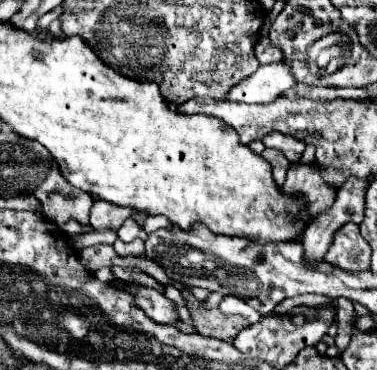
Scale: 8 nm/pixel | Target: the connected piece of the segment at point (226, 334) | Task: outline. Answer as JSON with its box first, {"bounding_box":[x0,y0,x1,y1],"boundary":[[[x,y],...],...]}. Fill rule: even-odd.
{"bounding_box":[182,289,250,343],"boundary":[[[182,289],[182,295],[186,299],[192,325],[194,325],[197,333],[203,336],[232,343],[234,337],[250,325],[244,317],[222,315],[216,307],[206,307],[204,301],[198,301],[188,289]]]}

